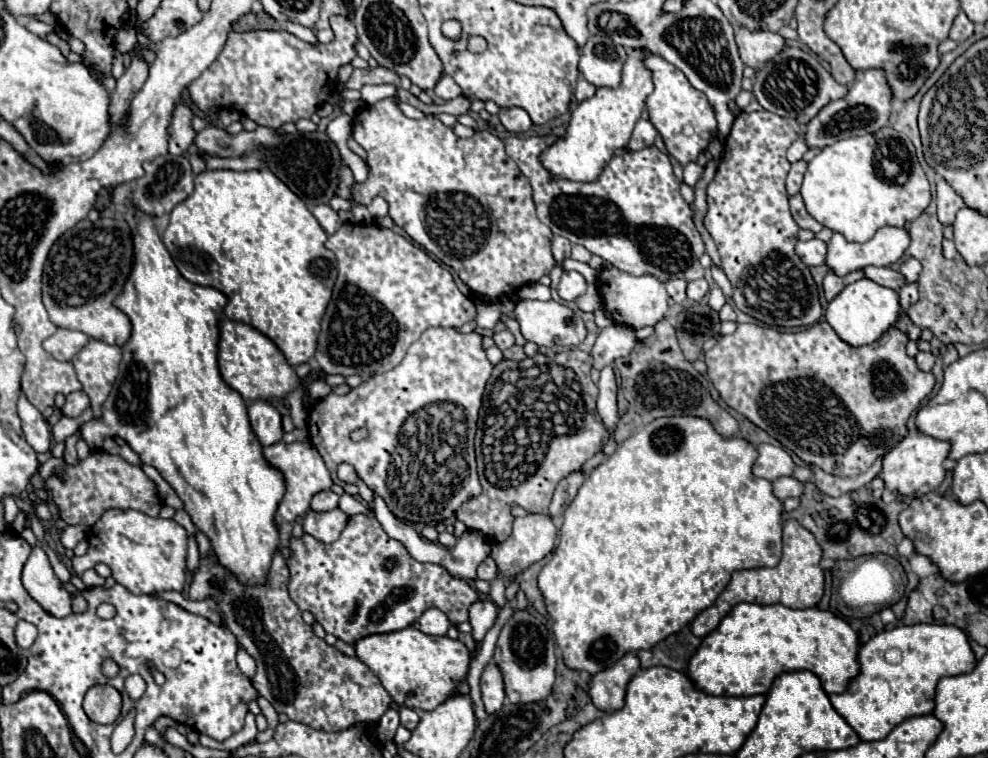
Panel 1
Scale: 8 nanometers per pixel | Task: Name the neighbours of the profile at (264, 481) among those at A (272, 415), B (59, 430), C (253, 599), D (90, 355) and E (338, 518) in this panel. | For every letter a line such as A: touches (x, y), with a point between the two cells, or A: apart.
A: touches (251, 427)
B: touches (82, 423)
C: touches (237, 579)
D: touches (111, 387)
E: apart

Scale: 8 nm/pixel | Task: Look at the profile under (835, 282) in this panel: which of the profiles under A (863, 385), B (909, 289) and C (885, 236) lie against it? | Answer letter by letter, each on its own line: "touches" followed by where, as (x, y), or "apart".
A: apart
B: apart
C: touches (846, 274)

